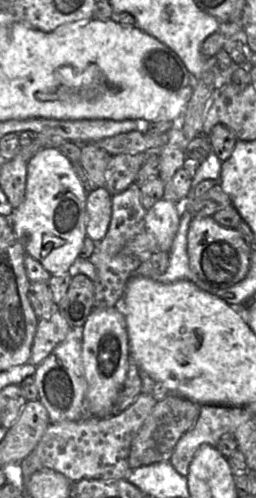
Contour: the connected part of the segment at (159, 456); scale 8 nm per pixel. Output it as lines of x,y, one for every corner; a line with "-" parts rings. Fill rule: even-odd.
170,393
157,401
137,434
130,448
129,466
133,470
162,461
169,461
180,438
197,423
200,405
181,395

